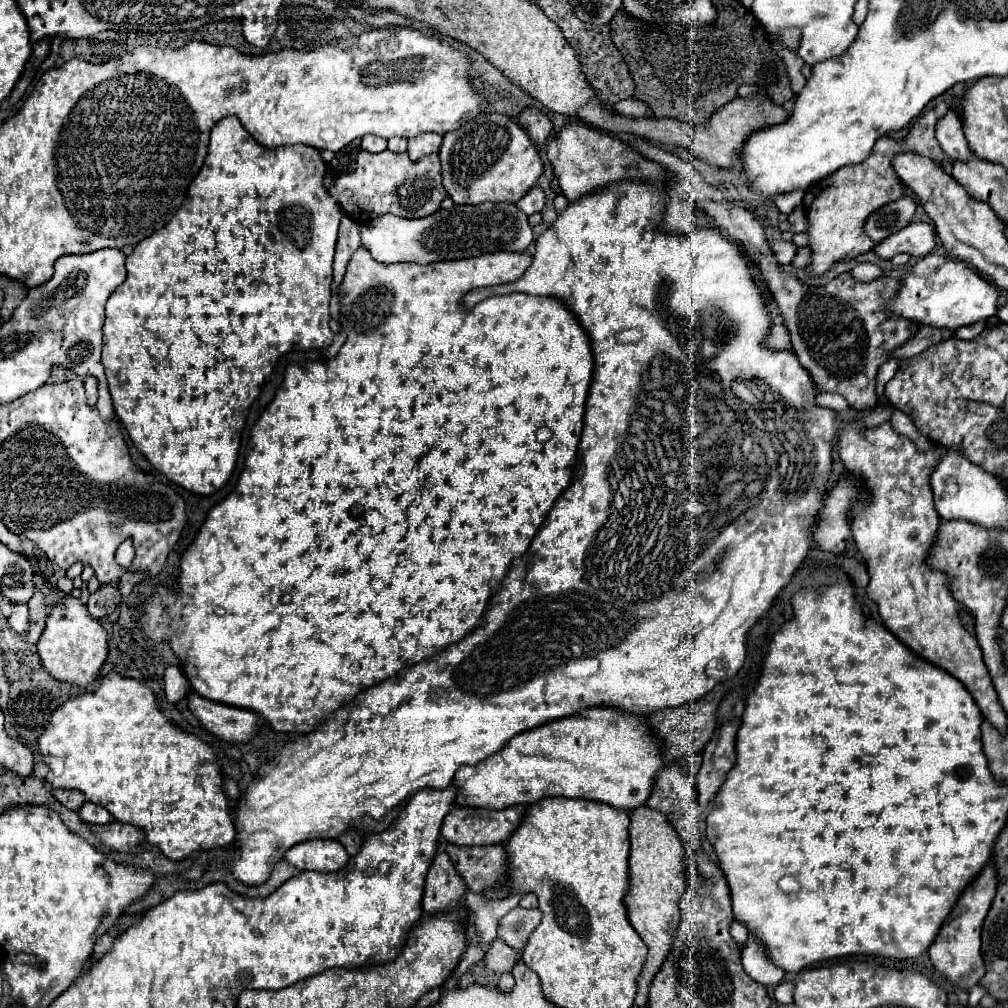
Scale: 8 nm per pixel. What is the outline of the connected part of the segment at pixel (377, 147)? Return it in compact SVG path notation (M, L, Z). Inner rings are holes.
M364 136L364 138L362 138L360 148L362 148L362 150L366 150L366 152L376 154L376 152L386 150L386 140L384 140L384 138L380 138L380 136Z

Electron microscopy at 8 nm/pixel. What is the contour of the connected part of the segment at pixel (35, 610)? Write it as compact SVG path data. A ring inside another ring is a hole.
M36 592L28 600L28 608L30 608L30 626L28 632L24 634L24 640L36 644L36 638L40 638L40 630L44 630L44 622L48 618L48 606L44 604L44 594Z

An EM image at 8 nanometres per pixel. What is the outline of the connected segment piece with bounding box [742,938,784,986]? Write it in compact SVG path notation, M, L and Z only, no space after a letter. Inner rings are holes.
M748 938L748 944L742 952L742 964L746 974L762 986L778 986L784 978L784 972L768 960L764 946L754 938Z

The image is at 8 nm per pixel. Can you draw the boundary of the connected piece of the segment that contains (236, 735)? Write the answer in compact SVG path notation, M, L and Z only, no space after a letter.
M194 690L188 692L188 708L190 712L200 720L200 724L212 732L214 736L222 740L232 742L246 742L250 740L256 730L256 714L242 708L228 708L220 702L212 702L208 698L202 698Z

